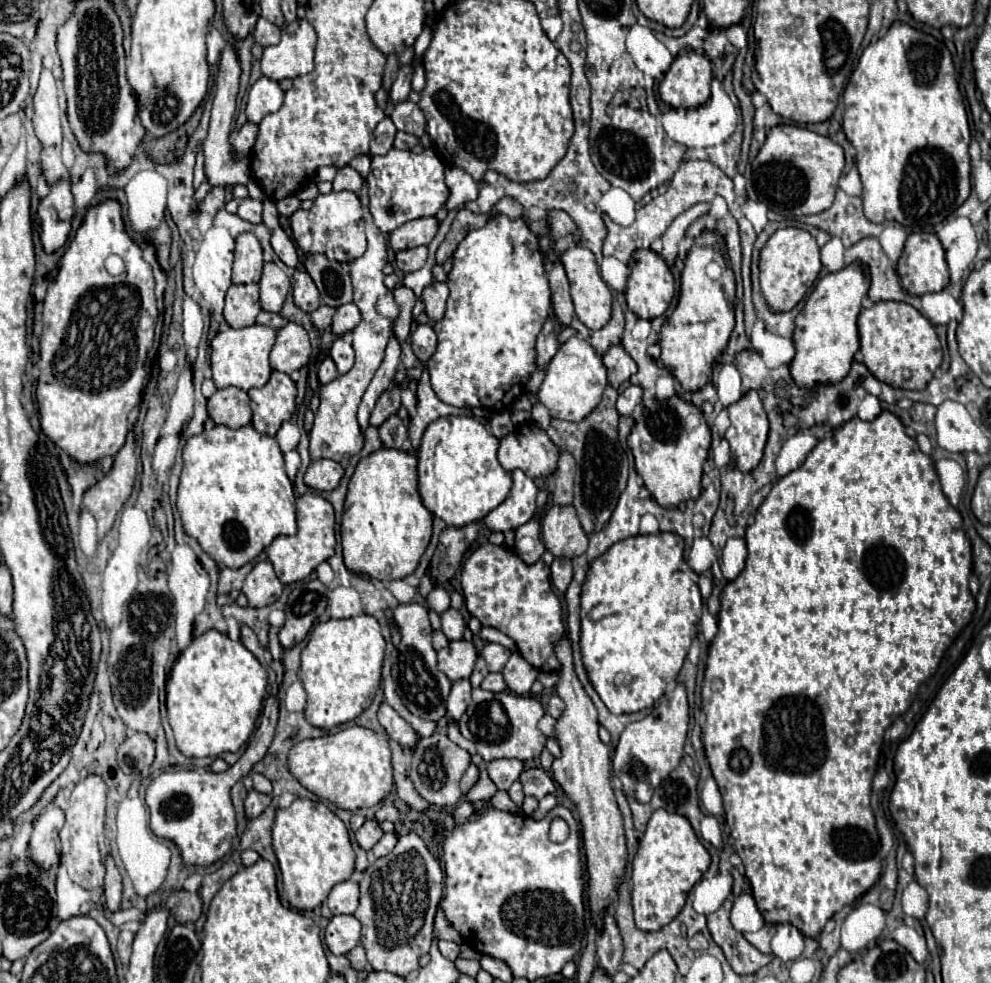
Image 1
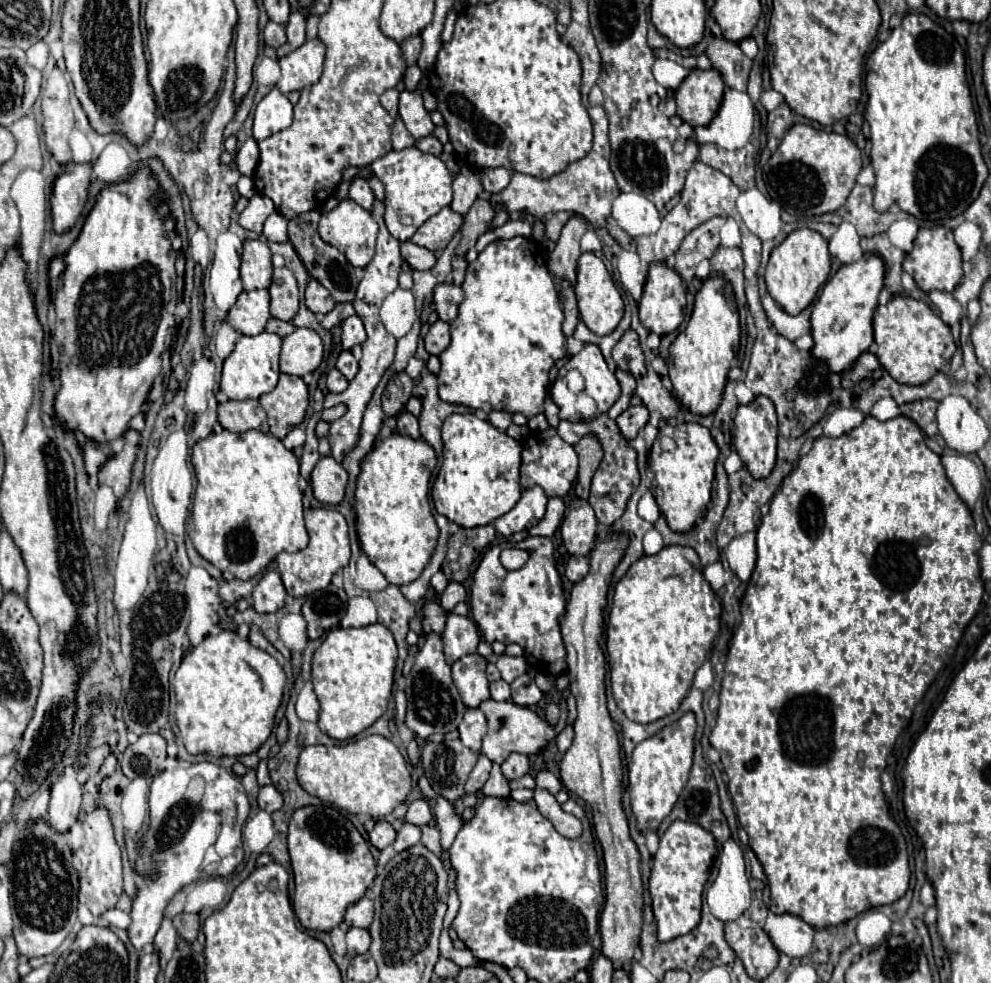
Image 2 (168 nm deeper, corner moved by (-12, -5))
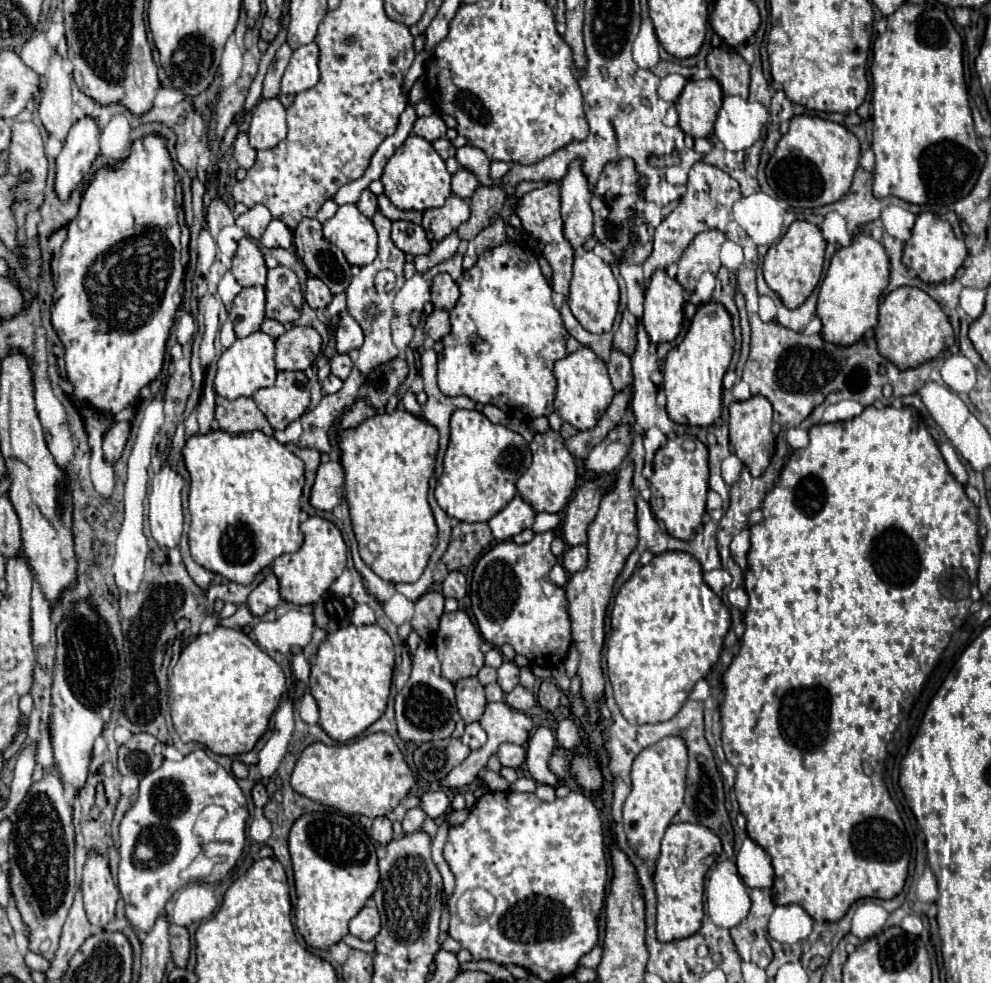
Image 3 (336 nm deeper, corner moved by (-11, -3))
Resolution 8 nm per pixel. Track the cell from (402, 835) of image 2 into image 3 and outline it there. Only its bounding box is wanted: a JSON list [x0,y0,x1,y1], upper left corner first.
[402,806,426,834]

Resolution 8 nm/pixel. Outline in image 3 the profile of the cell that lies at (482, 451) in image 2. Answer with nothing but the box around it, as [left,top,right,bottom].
[434,410,532,522]

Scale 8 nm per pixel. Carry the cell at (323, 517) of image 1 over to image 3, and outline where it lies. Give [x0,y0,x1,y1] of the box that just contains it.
[272,516,348,604]

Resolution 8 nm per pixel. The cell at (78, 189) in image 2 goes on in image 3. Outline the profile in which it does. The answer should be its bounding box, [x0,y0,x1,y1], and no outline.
[54,118,100,202]

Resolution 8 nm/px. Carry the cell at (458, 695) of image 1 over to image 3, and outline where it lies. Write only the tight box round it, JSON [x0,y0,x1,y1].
[460,722,486,750]

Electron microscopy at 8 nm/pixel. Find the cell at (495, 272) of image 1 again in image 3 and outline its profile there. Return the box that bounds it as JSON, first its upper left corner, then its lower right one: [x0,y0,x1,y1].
[438,242,570,422]

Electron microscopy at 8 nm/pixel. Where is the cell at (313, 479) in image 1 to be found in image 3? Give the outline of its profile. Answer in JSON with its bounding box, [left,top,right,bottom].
[310,460,344,510]

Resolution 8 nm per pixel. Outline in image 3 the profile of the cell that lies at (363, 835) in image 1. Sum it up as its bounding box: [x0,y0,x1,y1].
[370,816,392,844]

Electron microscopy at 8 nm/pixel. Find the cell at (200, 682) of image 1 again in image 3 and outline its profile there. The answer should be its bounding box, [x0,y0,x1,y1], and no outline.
[172,626,284,754]

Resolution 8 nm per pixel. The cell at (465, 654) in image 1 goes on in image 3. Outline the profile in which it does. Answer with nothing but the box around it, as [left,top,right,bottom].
[456,676,486,724]

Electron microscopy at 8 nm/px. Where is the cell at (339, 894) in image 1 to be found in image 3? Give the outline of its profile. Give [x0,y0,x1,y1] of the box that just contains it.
[350,904,380,940]

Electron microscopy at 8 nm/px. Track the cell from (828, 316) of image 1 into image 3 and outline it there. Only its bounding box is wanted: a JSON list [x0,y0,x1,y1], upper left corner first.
[816,234,890,346]

